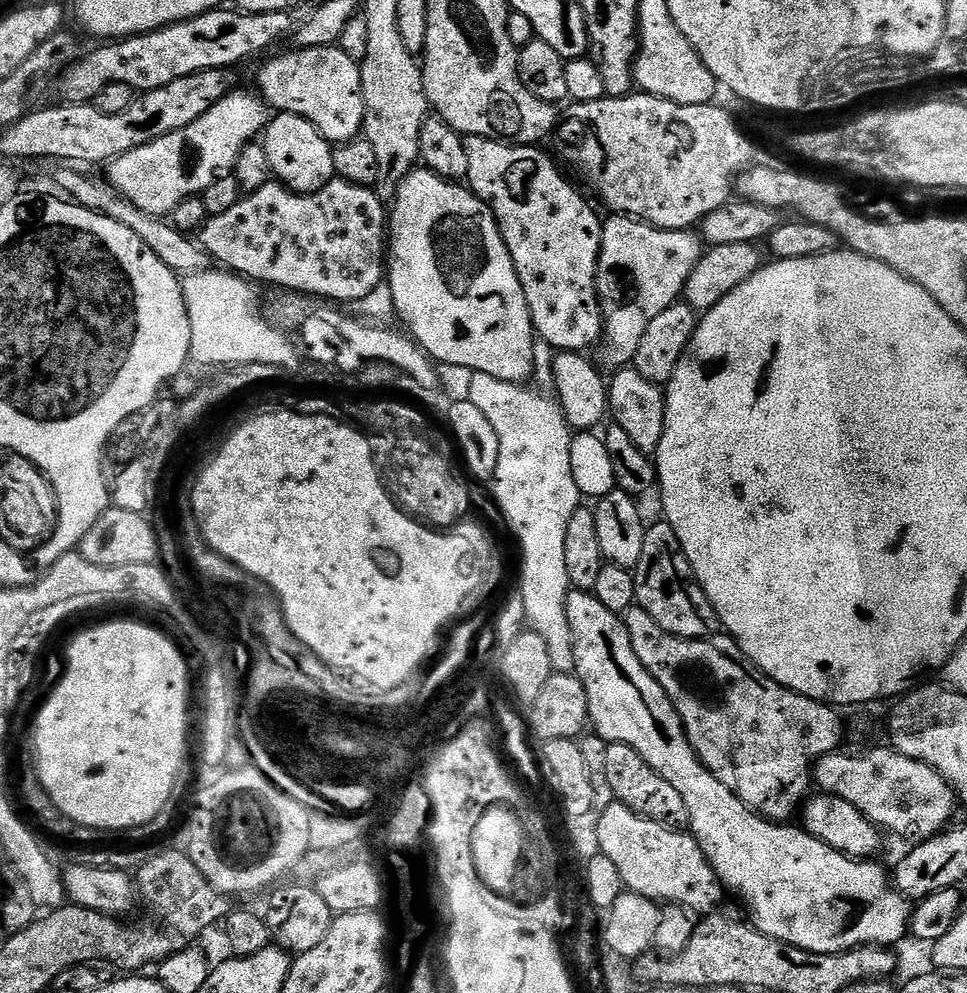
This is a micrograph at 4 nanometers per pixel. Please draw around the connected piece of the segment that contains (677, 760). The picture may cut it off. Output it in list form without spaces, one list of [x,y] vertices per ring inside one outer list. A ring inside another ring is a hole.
[[[572,590],[566,602],[566,618],[570,622],[574,646],[574,672],[584,683],[591,727],[596,727],[597,734],[604,742],[625,744],[633,748],[659,776],[674,786],[674,790],[678,790],[678,794],[682,794],[682,802],[686,802],[688,811],[686,824],[690,835],[704,851],[708,865],[716,872],[717,880],[731,895],[733,892],[744,903],[751,927],[772,940],[781,940],[814,954],[831,956],[855,948],[896,946],[903,936],[909,935],[909,905],[890,883],[889,873],[884,873],[882,865],[872,864],[876,862],[868,858],[844,856],[805,832],[803,827],[791,828],[791,823],[765,820],[757,816],[729,788],[722,786],[718,778],[710,774],[690,746],[672,699],[645,670],[642,662],[638,662],[630,646],[630,634],[617,613],[606,610],[606,606],[602,606],[602,602],[598,602],[592,592]]]

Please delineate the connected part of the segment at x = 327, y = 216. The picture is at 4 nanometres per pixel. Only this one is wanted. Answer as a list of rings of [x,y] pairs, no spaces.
[[[333,178],[329,184],[322,186],[322,190],[313,192],[291,192],[282,183],[269,182],[258,190],[241,195],[240,201],[234,206],[230,206],[230,210],[225,210],[217,216],[209,216],[208,221],[204,223],[204,227],[198,233],[198,243],[217,265],[223,266],[227,271],[239,274],[249,281],[257,280],[260,284],[273,284],[276,290],[283,290],[285,293],[298,292],[325,302],[355,305],[366,294],[370,294],[370,290],[374,290],[386,280],[386,204],[372,188],[358,186],[354,182],[346,182],[339,178]]]

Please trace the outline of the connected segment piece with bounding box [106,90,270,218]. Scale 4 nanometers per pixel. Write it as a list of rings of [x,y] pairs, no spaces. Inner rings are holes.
[[[233,90],[219,100],[202,118],[190,122],[190,126],[182,126],[182,130],[174,130],[157,140],[151,140],[149,144],[138,146],[126,154],[109,160],[106,165],[106,179],[120,195],[125,196],[138,208],[144,210],[146,214],[167,217],[182,202],[191,196],[200,196],[220,176],[229,175],[236,167],[238,154],[247,144],[253,143],[263,133],[270,119],[270,108],[259,95],[251,96],[248,92]]]

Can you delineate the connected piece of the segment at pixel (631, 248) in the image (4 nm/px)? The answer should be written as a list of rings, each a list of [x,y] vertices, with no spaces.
[[[612,214],[603,221],[600,230],[600,253],[596,267],[596,289],[600,299],[600,315],[604,318],[604,332],[599,344],[595,345],[594,364],[601,373],[611,374],[631,365],[634,354],[646,334],[646,326],[662,314],[671,304],[681,299],[686,282],[702,255],[702,241],[695,231],[666,230],[647,224],[645,220],[635,220],[632,216]]]

